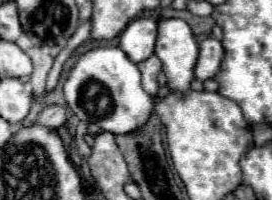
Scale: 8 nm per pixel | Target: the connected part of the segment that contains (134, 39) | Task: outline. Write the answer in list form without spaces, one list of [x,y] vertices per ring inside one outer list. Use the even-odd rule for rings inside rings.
[[[137,18],[127,24],[127,28],[119,36],[119,48],[131,58],[131,62],[139,64],[153,54],[157,38],[157,18]]]

